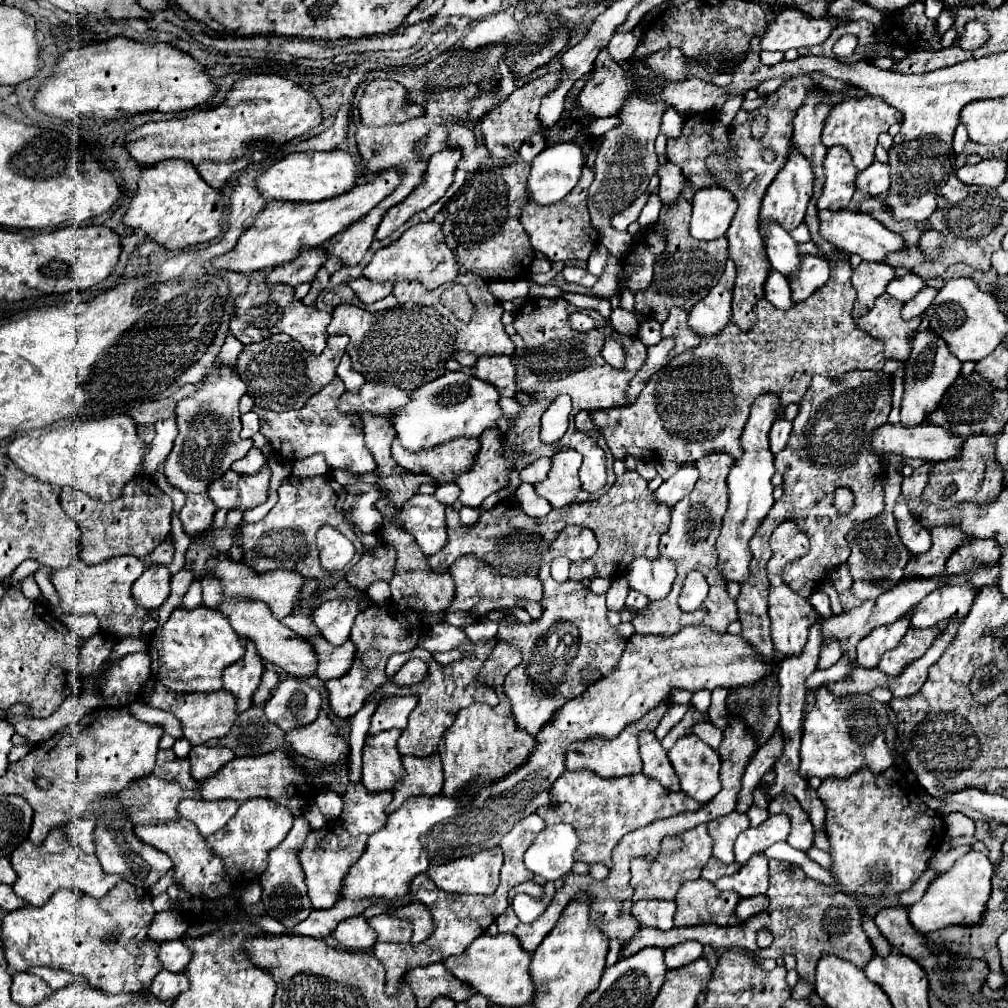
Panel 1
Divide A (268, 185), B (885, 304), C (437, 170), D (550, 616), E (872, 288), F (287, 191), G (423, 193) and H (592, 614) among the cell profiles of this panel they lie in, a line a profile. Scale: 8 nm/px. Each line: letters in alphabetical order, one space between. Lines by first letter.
A F
B
C G
D H
E

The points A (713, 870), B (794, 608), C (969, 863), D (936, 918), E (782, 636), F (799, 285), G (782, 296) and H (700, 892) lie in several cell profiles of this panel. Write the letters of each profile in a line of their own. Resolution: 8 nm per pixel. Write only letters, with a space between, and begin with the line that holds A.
A
B E
C D
F
G
H

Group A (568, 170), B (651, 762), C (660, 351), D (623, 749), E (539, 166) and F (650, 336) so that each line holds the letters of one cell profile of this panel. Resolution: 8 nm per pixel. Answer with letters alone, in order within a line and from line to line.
A E
B
C
D
F

